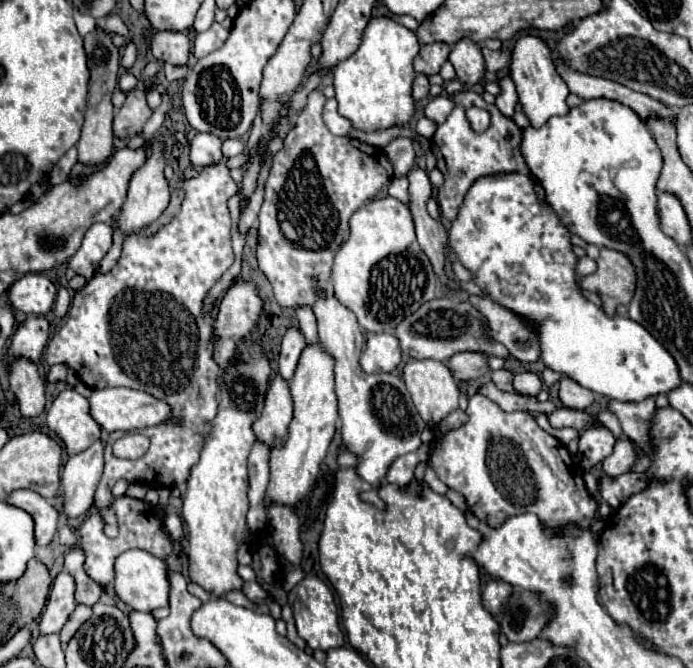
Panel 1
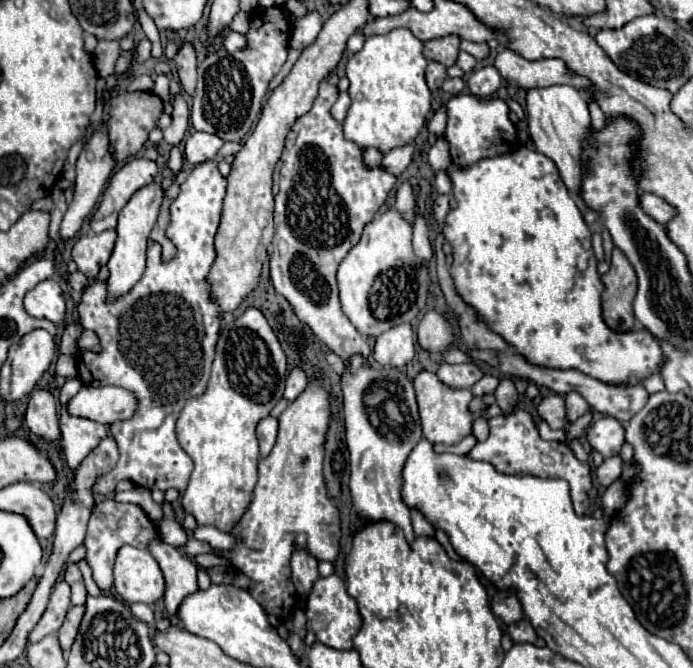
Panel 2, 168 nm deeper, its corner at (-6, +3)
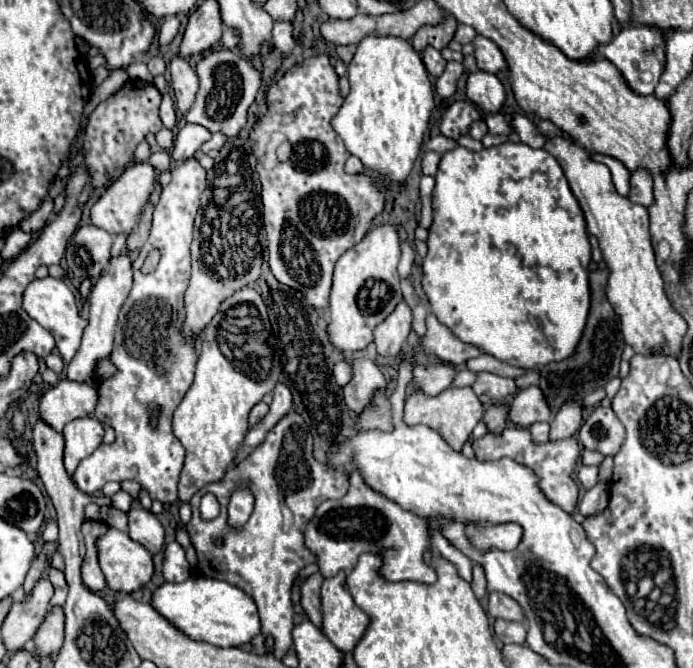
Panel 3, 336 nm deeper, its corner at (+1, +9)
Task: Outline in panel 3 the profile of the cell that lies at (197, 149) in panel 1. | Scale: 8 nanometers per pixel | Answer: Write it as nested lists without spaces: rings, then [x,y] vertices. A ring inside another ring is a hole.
[[[184,124],[180,132],[174,138],[174,148],[172,148],[172,158],[176,162],[184,162],[192,158],[204,142],[210,140],[210,132],[204,126],[198,124]]]

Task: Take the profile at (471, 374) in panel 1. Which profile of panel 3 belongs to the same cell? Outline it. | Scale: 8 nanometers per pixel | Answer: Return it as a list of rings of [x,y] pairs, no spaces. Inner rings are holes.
[[[418,364],[414,368],[414,386],[430,396],[436,396],[452,386],[456,378],[456,368],[452,364]]]

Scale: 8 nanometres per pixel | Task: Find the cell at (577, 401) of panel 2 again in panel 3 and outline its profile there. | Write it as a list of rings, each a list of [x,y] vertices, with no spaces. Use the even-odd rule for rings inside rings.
[[[570,398],[564,400],[558,408],[554,420],[550,422],[550,440],[564,440],[568,436],[574,436],[582,424],[582,406],[578,400]]]

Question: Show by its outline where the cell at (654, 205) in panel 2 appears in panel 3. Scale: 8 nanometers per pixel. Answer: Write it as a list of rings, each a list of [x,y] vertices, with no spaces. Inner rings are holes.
[[[636,170],[630,178],[630,194],[628,200],[642,204],[644,208],[654,204],[654,188],[652,188],[652,176],[648,170]]]

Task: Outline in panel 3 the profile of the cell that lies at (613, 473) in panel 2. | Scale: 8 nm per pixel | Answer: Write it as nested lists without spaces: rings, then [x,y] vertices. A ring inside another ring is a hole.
[[[582,466],[578,470],[578,478],[580,478],[580,482],[582,482],[582,486],[586,490],[596,486],[596,482],[598,482],[598,466]]]

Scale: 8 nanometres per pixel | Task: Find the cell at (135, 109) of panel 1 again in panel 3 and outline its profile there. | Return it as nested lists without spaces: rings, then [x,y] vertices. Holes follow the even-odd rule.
[[[128,80],[116,94],[96,106],[84,134],[84,166],[92,172],[94,186],[104,186],[118,168],[124,168],[134,158],[134,150],[146,134],[162,128],[158,116],[160,102],[162,94],[156,86],[142,80]]]

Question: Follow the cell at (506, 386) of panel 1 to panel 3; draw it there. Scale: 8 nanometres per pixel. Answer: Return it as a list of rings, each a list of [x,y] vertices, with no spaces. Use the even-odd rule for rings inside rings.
[[[496,402],[484,414],[484,422],[486,422],[488,430],[492,430],[492,432],[500,432],[508,422],[506,418],[508,418],[508,404],[506,402]]]

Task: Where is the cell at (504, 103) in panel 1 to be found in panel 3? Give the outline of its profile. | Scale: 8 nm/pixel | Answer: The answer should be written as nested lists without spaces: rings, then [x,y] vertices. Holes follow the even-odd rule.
[[[486,114],[484,120],[488,124],[490,134],[506,134],[508,132],[508,124],[504,120],[504,114]]]

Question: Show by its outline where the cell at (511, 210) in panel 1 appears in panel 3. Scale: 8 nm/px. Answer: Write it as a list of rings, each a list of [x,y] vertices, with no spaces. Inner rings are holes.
[[[506,142],[500,146],[484,148],[480,152],[472,152],[468,148],[456,146],[452,152],[446,152],[440,160],[440,168],[436,174],[436,188],[432,196],[434,208],[434,224],[428,230],[428,256],[424,258],[424,274],[422,286],[430,300],[432,310],[438,320],[446,324],[460,340],[468,344],[476,344],[482,352],[496,356],[502,362],[520,366],[520,368],[542,368],[550,362],[560,362],[576,354],[578,340],[584,332],[584,324],[590,308],[590,286],[588,286],[588,264],[590,264],[590,242],[586,232],[586,220],[572,196],[572,190],[564,178],[564,172],[558,160],[546,150],[530,148],[522,142]]]

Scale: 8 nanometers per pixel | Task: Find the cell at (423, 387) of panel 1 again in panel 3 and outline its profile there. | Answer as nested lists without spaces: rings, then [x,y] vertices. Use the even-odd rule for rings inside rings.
[[[450,386],[444,392],[440,392],[438,396],[428,396],[416,388],[406,398],[406,404],[404,404],[404,422],[408,426],[424,424],[424,426],[440,432],[448,440],[448,444],[452,444],[452,448],[456,448],[456,450],[462,450],[462,444],[470,438],[470,434],[472,434],[474,426],[478,424],[478,420],[482,418],[482,414],[484,414],[484,406],[480,404],[480,400],[472,388]]]

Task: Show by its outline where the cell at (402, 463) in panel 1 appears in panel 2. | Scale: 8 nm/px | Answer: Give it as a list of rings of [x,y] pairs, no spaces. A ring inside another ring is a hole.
[[[417,510],[411,512],[411,522],[413,522],[413,530],[415,530],[417,536],[427,536],[427,538],[435,536],[435,528]]]

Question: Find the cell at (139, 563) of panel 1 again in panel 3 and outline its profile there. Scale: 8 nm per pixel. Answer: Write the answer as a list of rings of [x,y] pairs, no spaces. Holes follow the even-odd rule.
[[[110,528],[108,534],[104,534],[98,540],[98,560],[100,560],[100,568],[106,576],[110,590],[114,590],[118,594],[134,594],[146,582],[150,582],[150,578],[154,574],[152,554],[142,544],[130,540],[130,536],[126,532],[120,532],[116,528]]]

